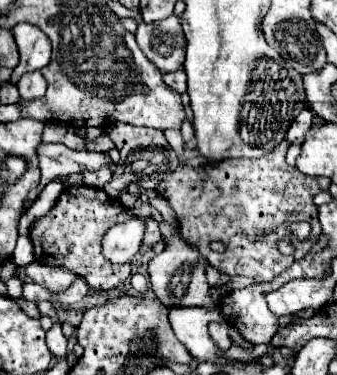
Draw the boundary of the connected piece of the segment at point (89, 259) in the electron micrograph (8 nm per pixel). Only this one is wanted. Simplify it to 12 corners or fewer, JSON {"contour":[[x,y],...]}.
{"contour":[[69,187],[31,227],[35,259],[107,291],[125,281],[99,255],[116,223],[159,223],[123,207],[103,189]]}

